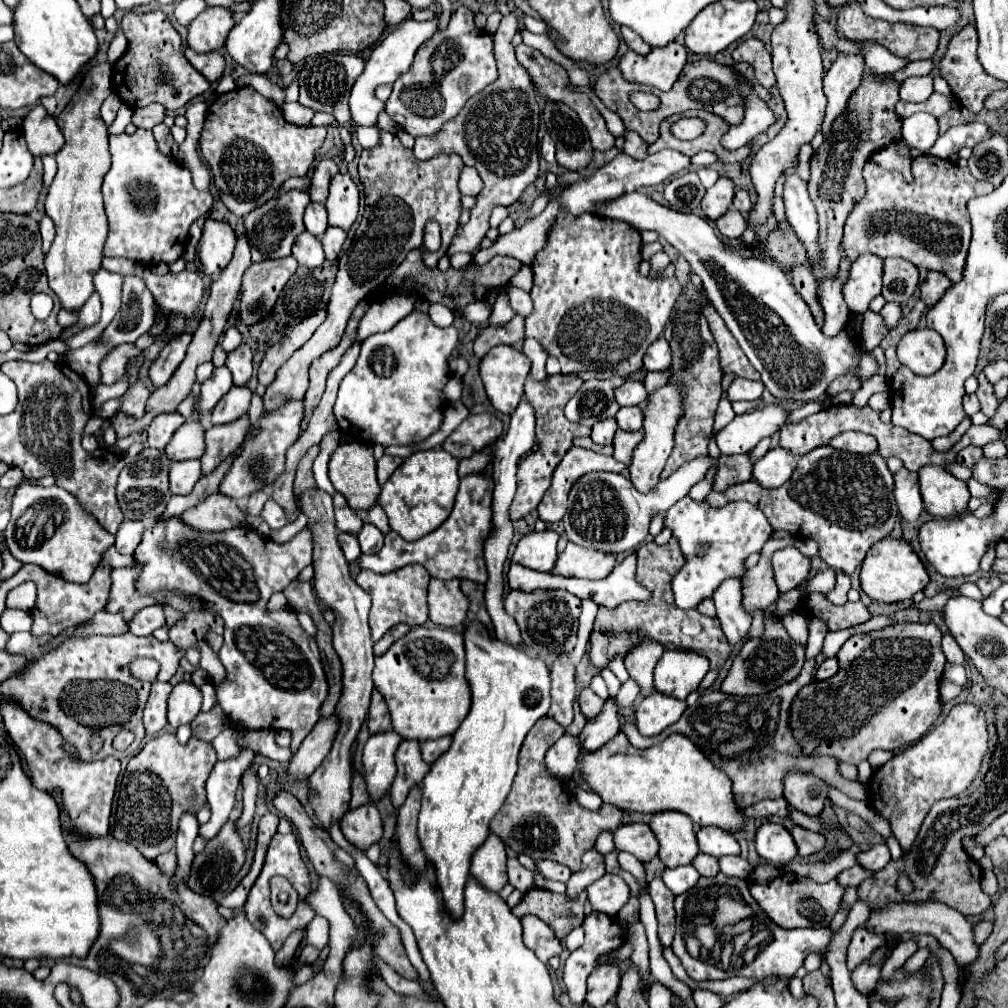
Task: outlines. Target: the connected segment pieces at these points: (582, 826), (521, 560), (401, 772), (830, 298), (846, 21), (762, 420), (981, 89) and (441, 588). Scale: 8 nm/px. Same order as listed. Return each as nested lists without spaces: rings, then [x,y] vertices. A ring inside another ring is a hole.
[[[541,718],[531,728],[519,752],[519,772],[513,790],[493,818],[491,832],[497,834],[515,854],[527,854],[533,860],[549,858],[577,872],[583,854],[595,846],[597,836],[603,830],[615,830],[621,826],[621,810],[613,804],[601,804],[599,810],[583,808],[575,794],[565,788],[565,782],[547,772],[545,754],[563,734],[565,728],[551,718]]]
[[[549,528],[543,532],[533,530],[519,540],[511,560],[531,570],[551,572],[557,562],[557,540],[559,540],[559,534]]]
[[[403,740],[395,752],[397,760],[397,776],[391,786],[389,798],[395,810],[399,810],[413,786],[419,786],[429,772],[429,764],[423,762],[419,742],[415,740]]]
[[[839,274],[823,276],[819,280],[819,302],[825,310],[825,326],[821,328],[825,336],[837,336],[849,318],[849,308],[843,300],[843,282]]]
[[[849,2],[847,6],[843,6],[839,10],[837,16],[837,28],[839,32],[851,40],[851,42],[877,42],[881,46],[885,46],[887,50],[891,50],[897,56],[903,56],[907,60],[925,60],[931,58],[939,46],[939,32],[935,28],[923,28],[923,26],[913,26],[913,24],[905,24],[905,22],[885,22],[885,20],[877,20],[877,18],[869,18],[863,14],[863,10],[859,8],[857,2]]]
[[[779,404],[761,406],[741,416],[735,416],[719,434],[717,446],[721,454],[745,454],[757,446],[765,436],[773,436],[787,422],[789,412]]]
[[[965,26],[957,36],[953,36],[953,40],[947,46],[947,52],[943,56],[943,60],[939,62],[941,66],[941,76],[947,80],[947,84],[951,86],[953,96],[961,102],[963,108],[971,110],[971,112],[981,112],[983,110],[983,102],[985,98],[1001,88],[1007,88],[1005,82],[989,76],[983,66],[977,60],[977,30],[973,26]]]
[[[435,580],[429,584],[429,618],[437,626],[453,628],[463,624],[469,610],[469,598],[461,592],[459,580]]]

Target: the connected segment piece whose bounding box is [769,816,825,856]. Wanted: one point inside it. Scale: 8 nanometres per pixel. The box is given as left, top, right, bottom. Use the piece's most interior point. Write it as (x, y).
(808, 842)

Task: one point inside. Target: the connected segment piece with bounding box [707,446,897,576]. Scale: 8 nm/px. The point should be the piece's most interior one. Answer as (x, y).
(845, 501)

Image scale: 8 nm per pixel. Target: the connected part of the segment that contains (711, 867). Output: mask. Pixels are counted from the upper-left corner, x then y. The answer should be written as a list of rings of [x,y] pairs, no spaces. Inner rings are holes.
[[[703,852],[697,854],[697,858],[693,860],[693,866],[697,868],[697,872],[699,872],[701,876],[707,876],[707,878],[717,876],[717,872],[719,872],[719,862],[717,862],[717,858],[715,858],[715,856],[709,856],[709,854],[703,854]]]

